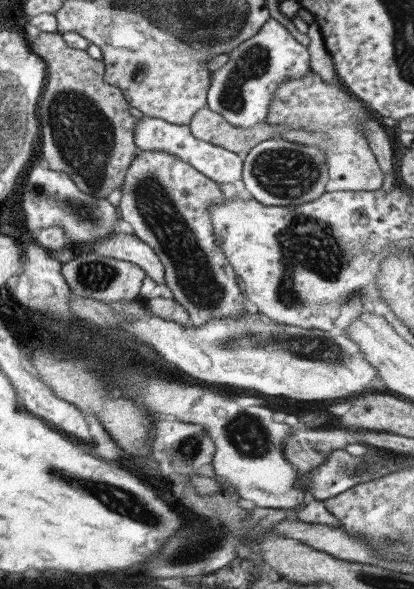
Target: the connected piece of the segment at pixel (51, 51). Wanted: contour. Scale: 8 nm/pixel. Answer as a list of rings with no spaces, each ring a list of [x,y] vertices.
[[[59,31],[40,32],[28,44],[30,50],[46,66],[45,85],[37,106],[41,132],[38,156],[47,161],[49,169],[66,173],[79,191],[93,197],[106,198],[111,191],[121,187],[126,169],[139,151],[134,144],[132,132],[137,119],[129,114],[129,105],[123,92],[118,87],[103,81],[102,61],[91,59],[85,50],[70,48],[63,41]]]

